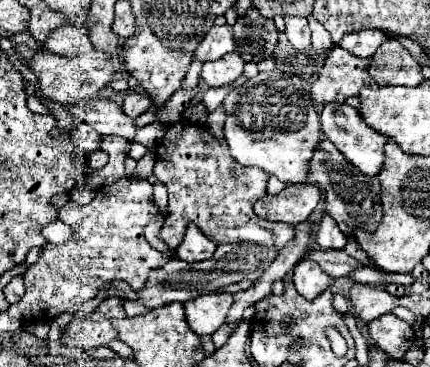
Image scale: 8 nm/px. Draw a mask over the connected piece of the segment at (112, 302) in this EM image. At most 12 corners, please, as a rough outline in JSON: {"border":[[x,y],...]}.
{"border":[[117,296],[63,330],[66,346],[105,346],[115,340],[111,318],[126,318]]}

